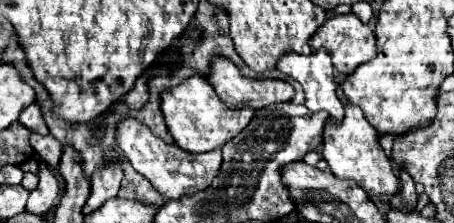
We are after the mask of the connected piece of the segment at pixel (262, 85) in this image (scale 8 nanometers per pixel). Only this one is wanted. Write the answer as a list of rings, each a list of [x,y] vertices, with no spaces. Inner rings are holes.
[[[226,58],[214,60],[208,82],[228,108],[252,106],[254,110],[262,110],[278,102],[290,102],[294,96],[294,88],[288,82],[244,78]]]

